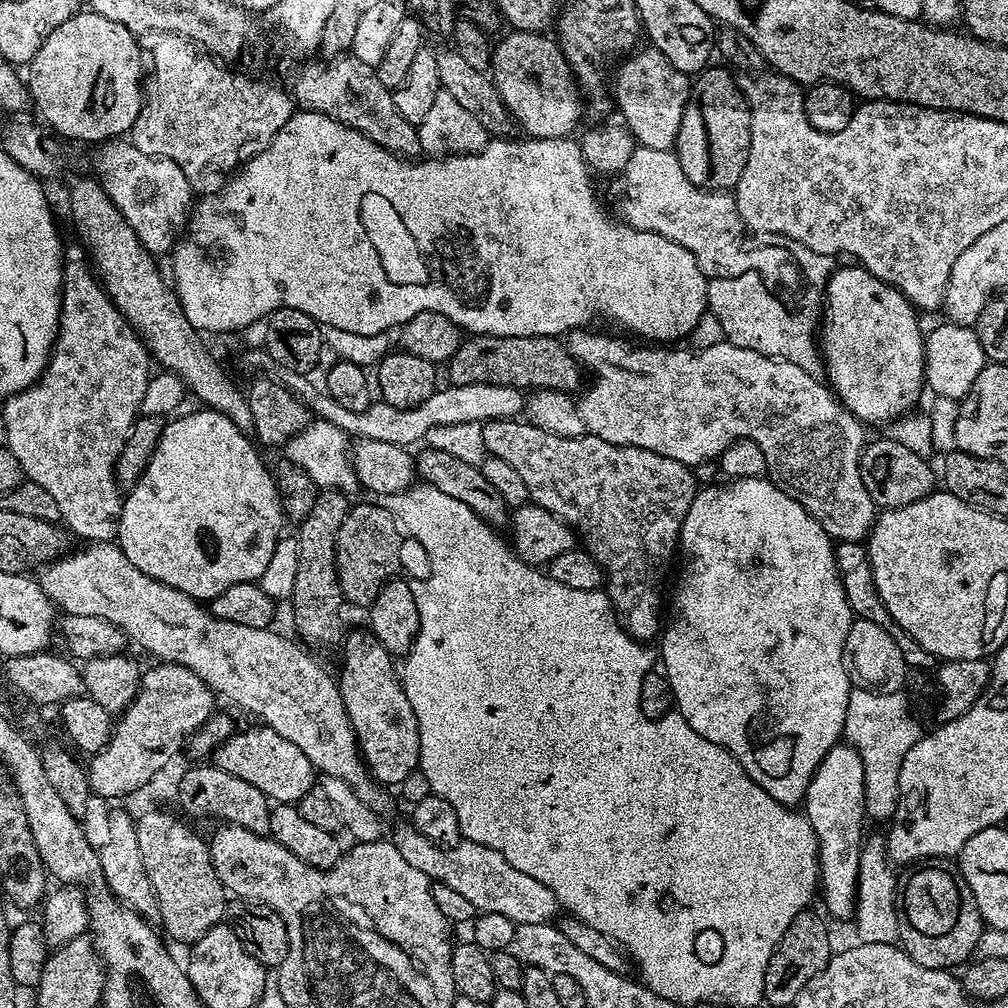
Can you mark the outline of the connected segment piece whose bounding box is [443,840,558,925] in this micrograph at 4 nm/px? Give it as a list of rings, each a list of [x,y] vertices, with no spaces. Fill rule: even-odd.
[[[464,840],[459,848],[460,868],[455,868],[452,864],[446,865],[443,879],[481,913],[493,912],[505,915],[516,925],[546,924],[557,919],[556,896],[546,886],[542,886],[538,878],[530,878],[530,874],[522,874],[522,870],[510,866],[510,862],[506,862],[506,858],[502,858],[500,852],[475,844],[473,840]]]

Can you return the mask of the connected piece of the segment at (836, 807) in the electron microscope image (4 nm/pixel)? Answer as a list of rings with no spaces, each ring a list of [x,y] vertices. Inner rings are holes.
[[[841,742],[825,754],[804,795],[802,812],[807,816],[820,844],[818,892],[821,897],[824,895],[824,904],[829,912],[827,915],[837,916],[840,920],[848,916],[849,919],[856,911],[856,883],[866,821],[863,764],[856,748]]]

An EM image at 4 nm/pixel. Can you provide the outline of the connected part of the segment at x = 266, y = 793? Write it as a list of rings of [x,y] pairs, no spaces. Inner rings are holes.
[[[259,727],[233,731],[211,753],[211,763],[226,770],[226,774],[234,774],[234,778],[242,778],[242,782],[250,782],[250,786],[254,786],[269,801],[296,804],[300,797],[314,788],[314,769],[310,758],[306,758],[306,754],[302,754],[302,750],[298,750],[298,746],[294,746],[290,738],[282,738],[282,734],[278,734],[273,728]]]

